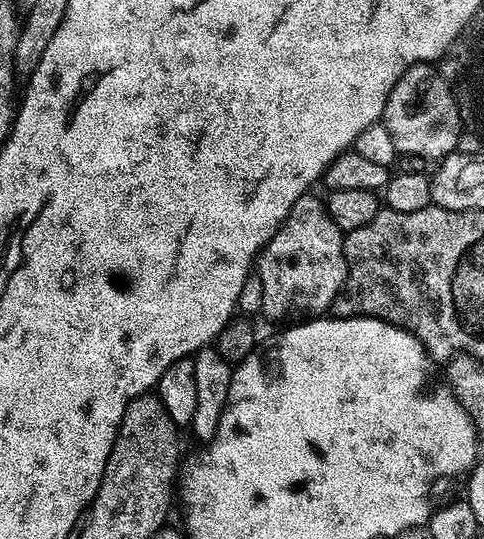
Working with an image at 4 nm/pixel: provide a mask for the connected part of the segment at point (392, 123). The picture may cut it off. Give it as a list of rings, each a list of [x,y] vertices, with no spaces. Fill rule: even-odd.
[[[433,64],[414,65],[392,87],[392,95],[388,95],[388,103],[382,112],[382,121],[386,126],[388,135],[392,135],[392,143],[396,143],[399,154],[412,159],[415,152],[438,153],[441,158],[459,148],[457,138],[457,117],[455,117],[454,105],[451,105],[449,94],[446,91],[445,80],[439,70]]]

